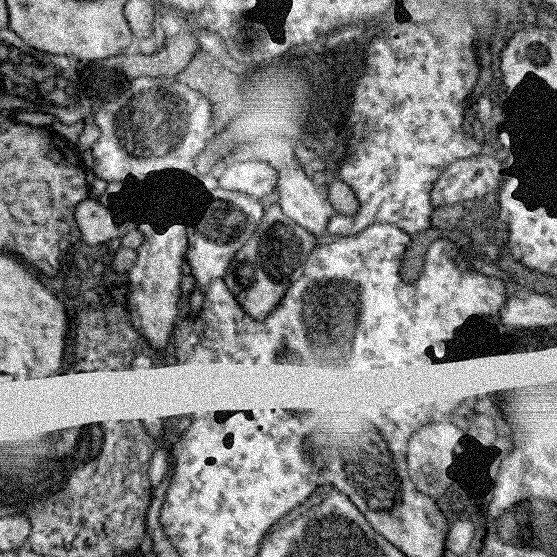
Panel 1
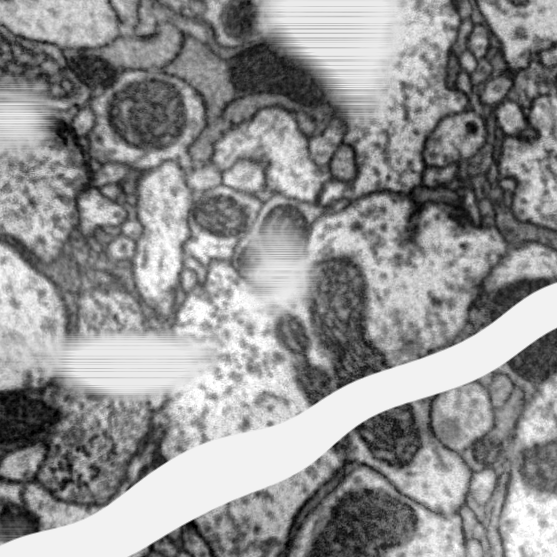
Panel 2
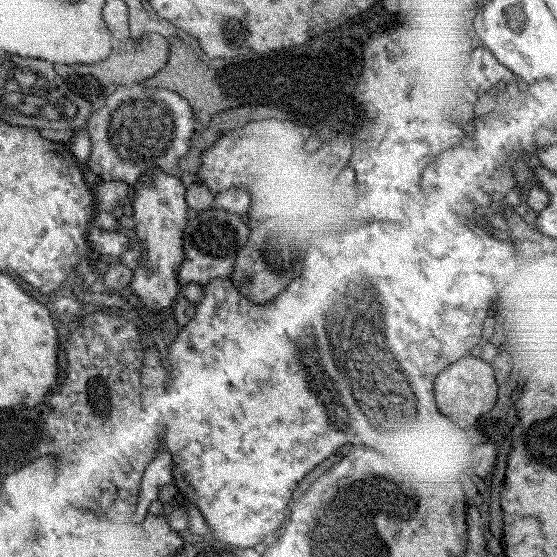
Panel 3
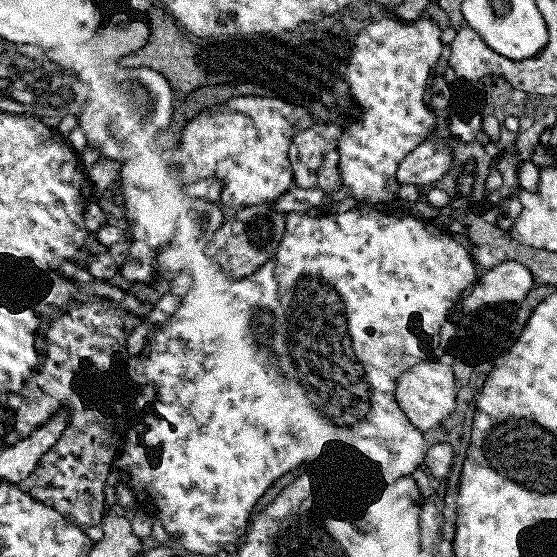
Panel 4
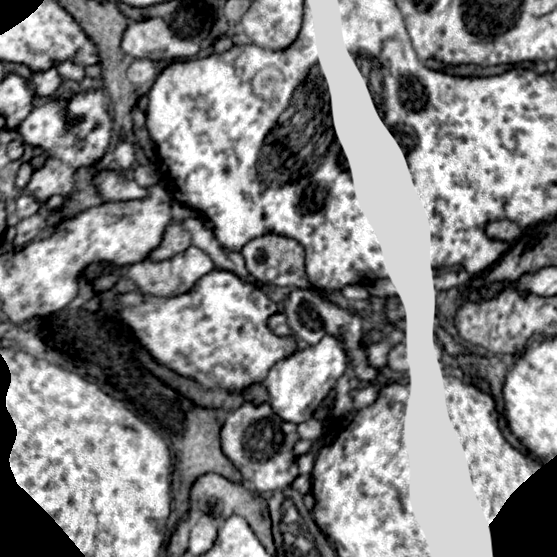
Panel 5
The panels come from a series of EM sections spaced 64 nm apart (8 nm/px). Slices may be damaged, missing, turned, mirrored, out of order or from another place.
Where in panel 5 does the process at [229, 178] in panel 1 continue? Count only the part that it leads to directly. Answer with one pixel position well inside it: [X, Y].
[278, 324]

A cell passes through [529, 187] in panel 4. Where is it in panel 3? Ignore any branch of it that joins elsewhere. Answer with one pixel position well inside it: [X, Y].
[554, 158]

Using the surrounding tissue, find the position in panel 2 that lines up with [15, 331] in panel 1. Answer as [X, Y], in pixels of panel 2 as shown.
[24, 326]

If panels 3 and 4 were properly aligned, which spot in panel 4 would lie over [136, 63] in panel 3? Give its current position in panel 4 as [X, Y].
[123, 42]

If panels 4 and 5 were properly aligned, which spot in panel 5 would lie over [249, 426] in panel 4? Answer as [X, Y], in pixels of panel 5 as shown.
[445, 133]

